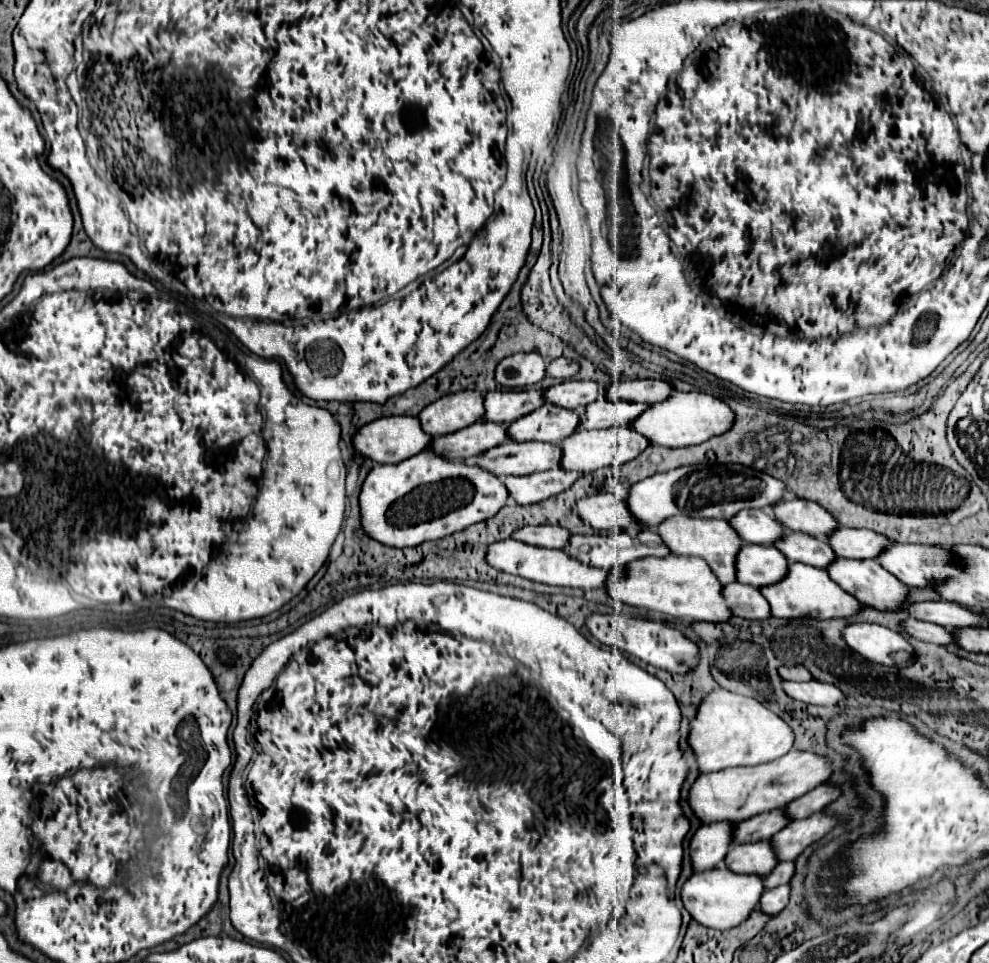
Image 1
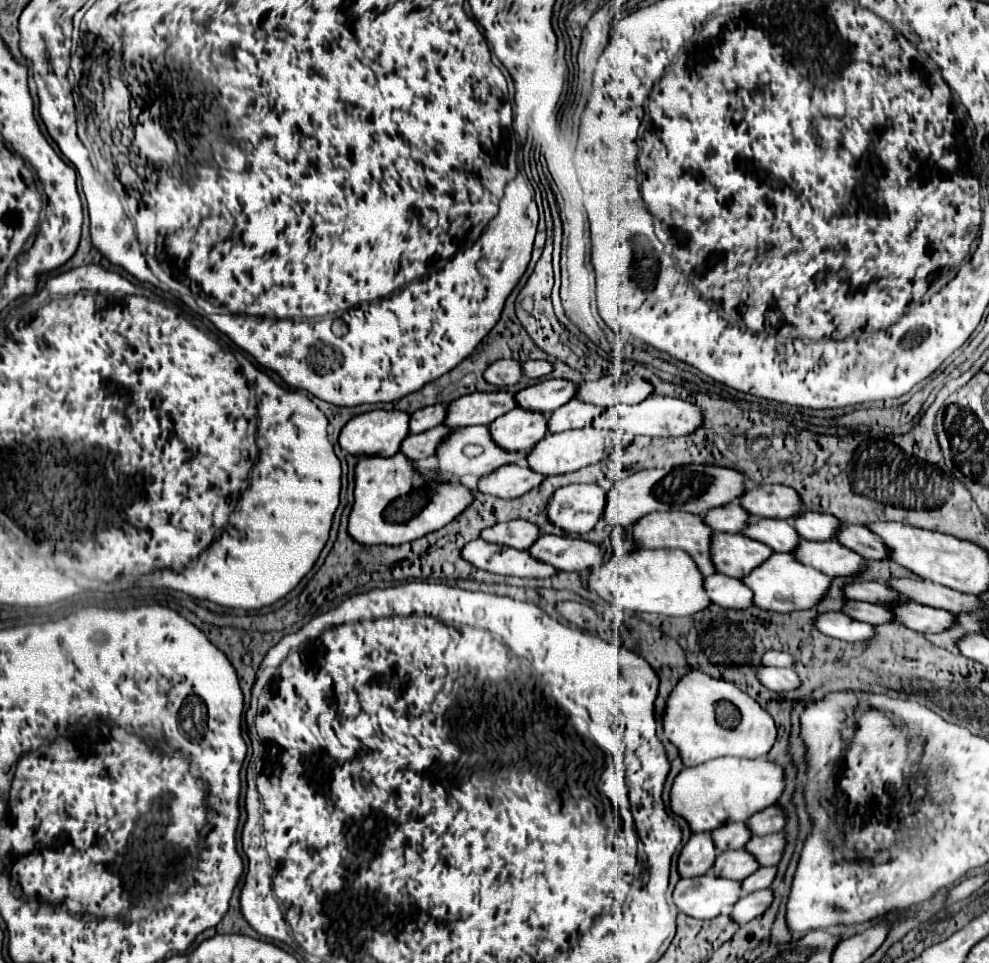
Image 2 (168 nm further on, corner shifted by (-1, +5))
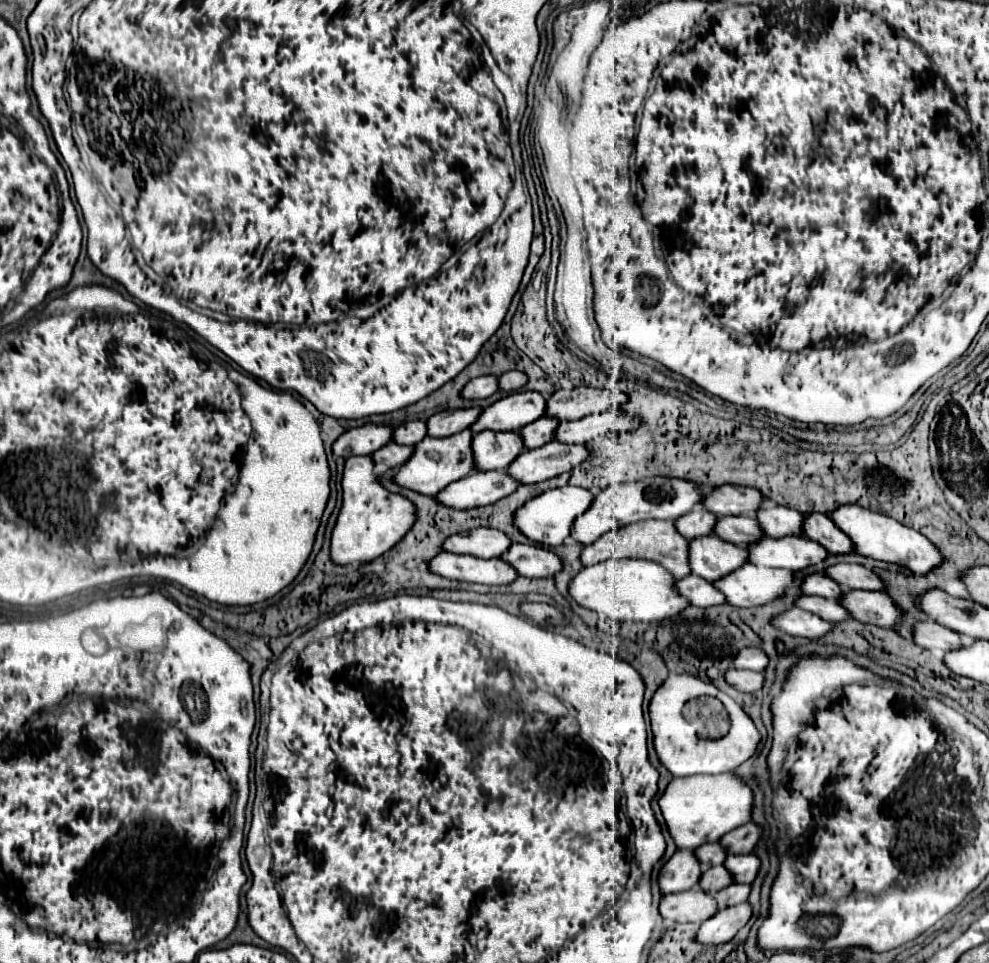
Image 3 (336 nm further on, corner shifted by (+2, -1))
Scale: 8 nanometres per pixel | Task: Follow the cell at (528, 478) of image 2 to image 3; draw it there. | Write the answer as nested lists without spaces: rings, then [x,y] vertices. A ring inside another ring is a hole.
[[[506,470],[496,472],[474,472],[468,474],[468,478],[462,478],[458,482],[452,482],[446,486],[446,490],[440,490],[436,494],[436,500],[444,506],[466,510],[476,506],[488,506],[498,502],[500,498],[512,494],[516,490],[518,482],[508,476]]]

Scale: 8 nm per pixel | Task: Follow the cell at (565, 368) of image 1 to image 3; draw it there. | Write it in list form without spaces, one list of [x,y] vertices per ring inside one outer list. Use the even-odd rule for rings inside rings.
[[[518,370],[506,372],[500,376],[498,384],[500,384],[500,390],[504,390],[504,392],[516,392],[526,384],[526,374],[518,372]]]

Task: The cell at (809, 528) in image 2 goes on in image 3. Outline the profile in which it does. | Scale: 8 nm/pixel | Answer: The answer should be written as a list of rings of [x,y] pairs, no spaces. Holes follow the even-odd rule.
[[[774,506],[774,508],[758,508],[756,520],[766,536],[782,538],[792,534],[802,534],[802,514],[798,510],[790,510],[786,506]]]

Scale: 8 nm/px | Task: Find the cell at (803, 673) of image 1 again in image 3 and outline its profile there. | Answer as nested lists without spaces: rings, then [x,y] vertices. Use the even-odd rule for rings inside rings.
[[[746,648],[738,650],[738,654],[732,658],[732,664],[734,668],[748,668],[762,672],[768,666],[768,656],[760,648]]]

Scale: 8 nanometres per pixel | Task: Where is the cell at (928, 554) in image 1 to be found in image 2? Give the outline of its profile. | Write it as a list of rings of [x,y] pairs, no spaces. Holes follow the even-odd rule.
[[[845,524],[841,532],[837,534],[837,540],[867,560],[887,560],[889,558],[889,548],[885,548],[885,544],[881,544],[881,540],[877,540],[877,536],[869,532],[869,528]]]

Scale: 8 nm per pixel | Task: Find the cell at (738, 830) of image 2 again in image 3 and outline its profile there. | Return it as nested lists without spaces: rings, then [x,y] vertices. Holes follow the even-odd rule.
[[[718,842],[700,846],[694,850],[694,854],[698,854],[698,862],[702,868],[718,866],[718,864],[724,864],[724,860],[726,860],[726,850]]]

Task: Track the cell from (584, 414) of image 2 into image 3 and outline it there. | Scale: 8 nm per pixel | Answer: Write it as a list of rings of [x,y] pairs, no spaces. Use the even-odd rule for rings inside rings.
[[[542,416],[536,422],[530,422],[524,426],[524,430],[518,430],[522,442],[524,442],[524,450],[532,450],[532,448],[540,448],[546,442],[550,442],[554,438],[556,426],[560,422],[556,418],[550,416]]]

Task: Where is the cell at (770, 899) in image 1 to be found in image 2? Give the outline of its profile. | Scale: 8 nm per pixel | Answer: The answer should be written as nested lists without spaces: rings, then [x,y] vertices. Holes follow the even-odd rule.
[[[765,888],[765,890],[757,890],[753,894],[743,896],[735,906],[733,906],[733,920],[739,924],[747,924],[749,920],[761,916],[773,902],[773,890]]]

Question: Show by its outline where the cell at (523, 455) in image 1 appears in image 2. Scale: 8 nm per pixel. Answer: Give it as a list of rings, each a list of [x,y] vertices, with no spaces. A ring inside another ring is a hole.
[[[469,426],[469,428],[459,428],[453,434],[445,438],[441,448],[437,448],[437,458],[439,458],[439,468],[453,472],[455,476],[487,476],[499,466],[505,464],[517,464],[519,460],[525,460],[527,452],[505,452],[505,448],[497,448],[493,440],[489,440],[489,426]]]

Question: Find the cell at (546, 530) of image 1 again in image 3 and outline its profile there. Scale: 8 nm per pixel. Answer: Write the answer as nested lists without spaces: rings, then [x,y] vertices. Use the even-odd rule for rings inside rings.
[[[474,528],[470,532],[452,534],[442,542],[442,552],[452,554],[470,554],[476,558],[498,558],[508,550],[512,542],[508,536],[494,528]]]

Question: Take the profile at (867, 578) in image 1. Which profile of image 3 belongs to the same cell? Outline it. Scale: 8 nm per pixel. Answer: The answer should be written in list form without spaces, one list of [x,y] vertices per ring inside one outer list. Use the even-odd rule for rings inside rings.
[[[762,536],[758,542],[748,544],[748,562],[754,566],[768,568],[788,568],[802,570],[806,566],[822,562],[828,552],[814,540],[806,536],[790,538],[770,538]]]

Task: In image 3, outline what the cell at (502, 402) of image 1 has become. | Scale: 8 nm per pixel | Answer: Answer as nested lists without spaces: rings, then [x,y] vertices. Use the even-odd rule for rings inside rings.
[[[466,408],[466,410],[444,410],[434,414],[426,426],[428,426],[428,434],[434,438],[446,438],[452,436],[460,430],[470,428],[470,424],[476,422],[478,414],[482,412],[482,408]]]

